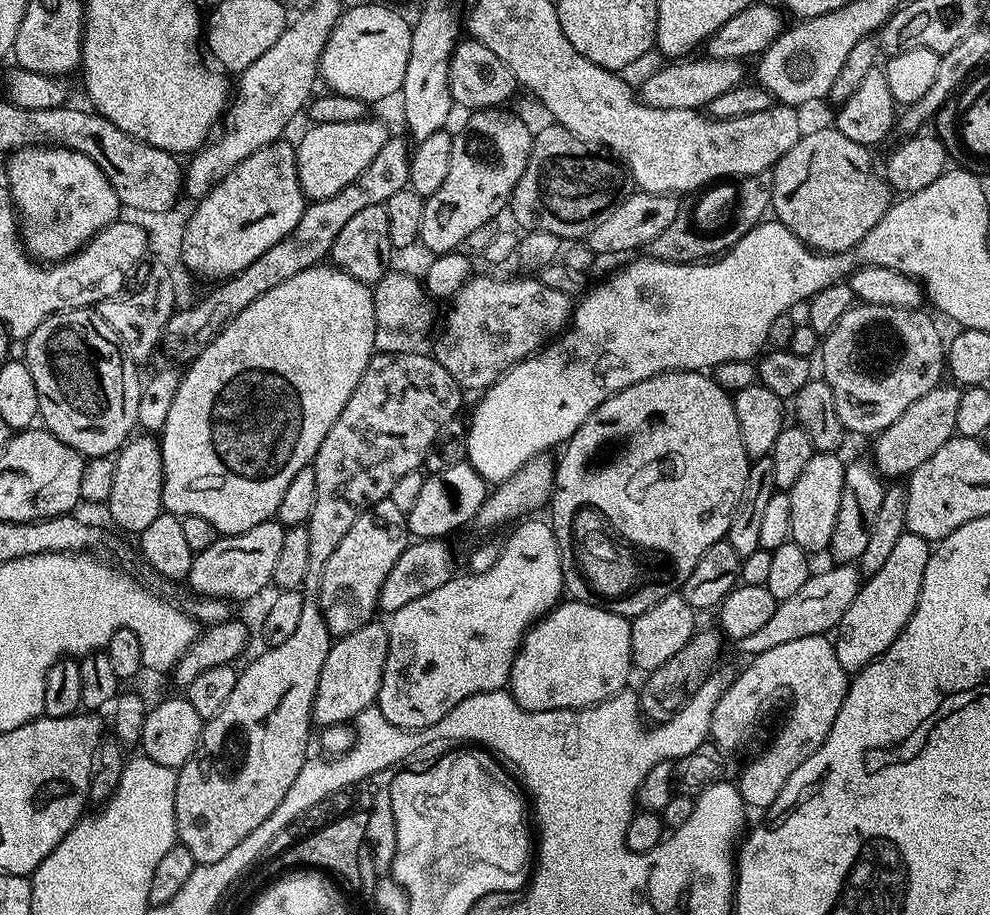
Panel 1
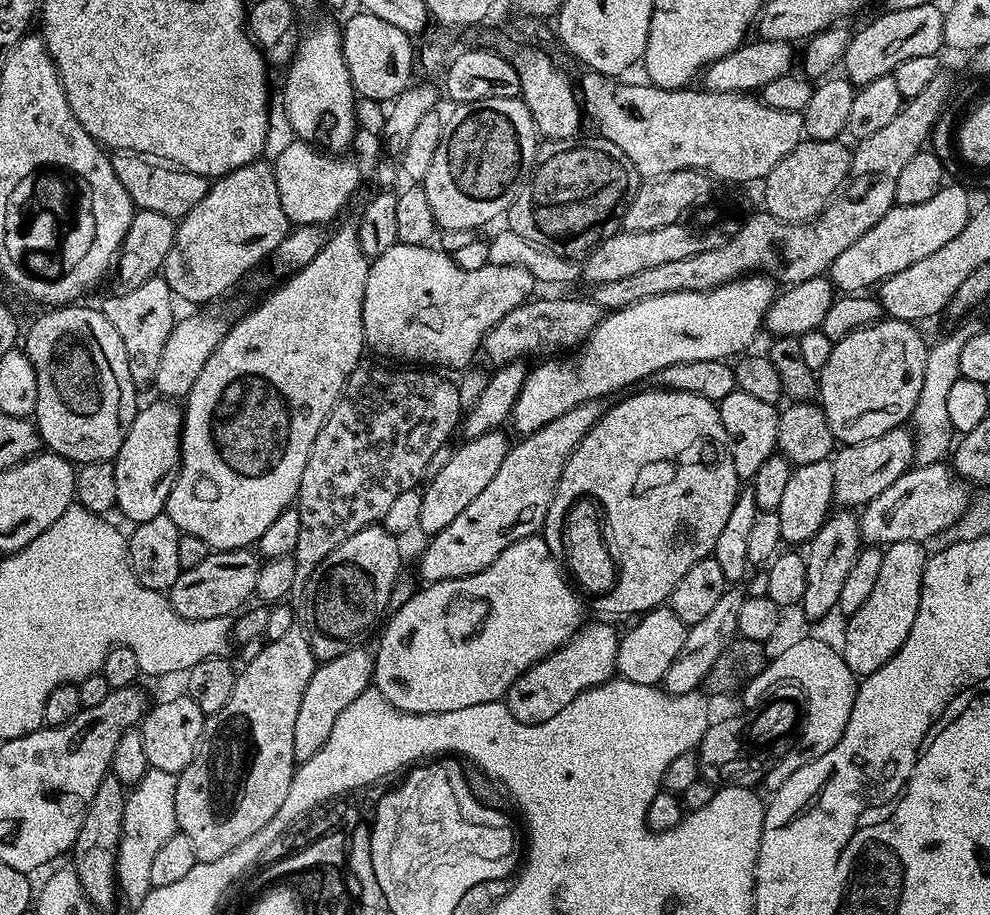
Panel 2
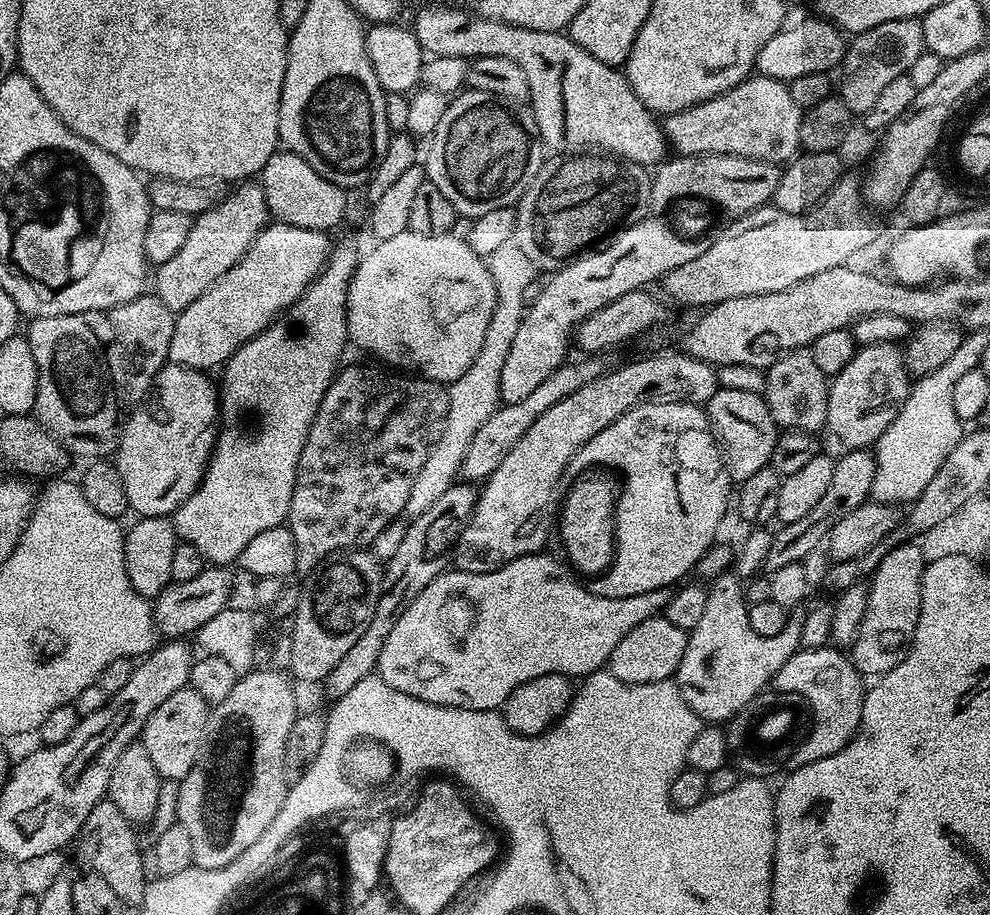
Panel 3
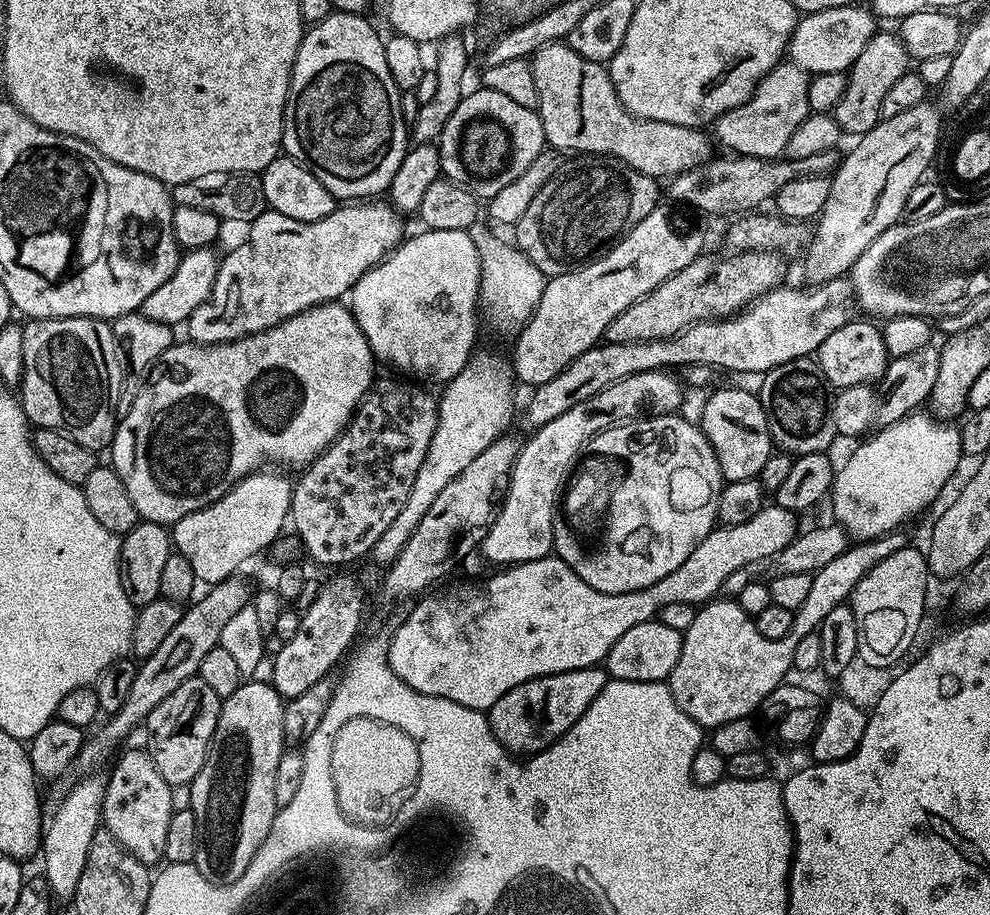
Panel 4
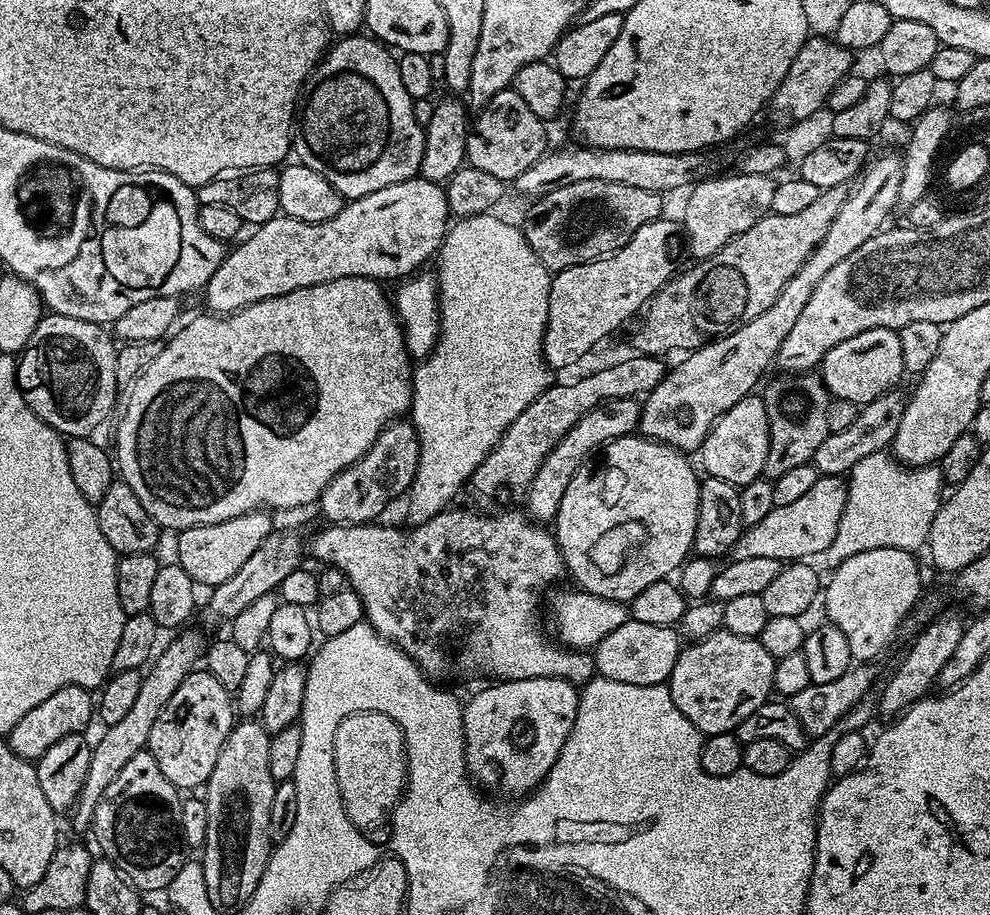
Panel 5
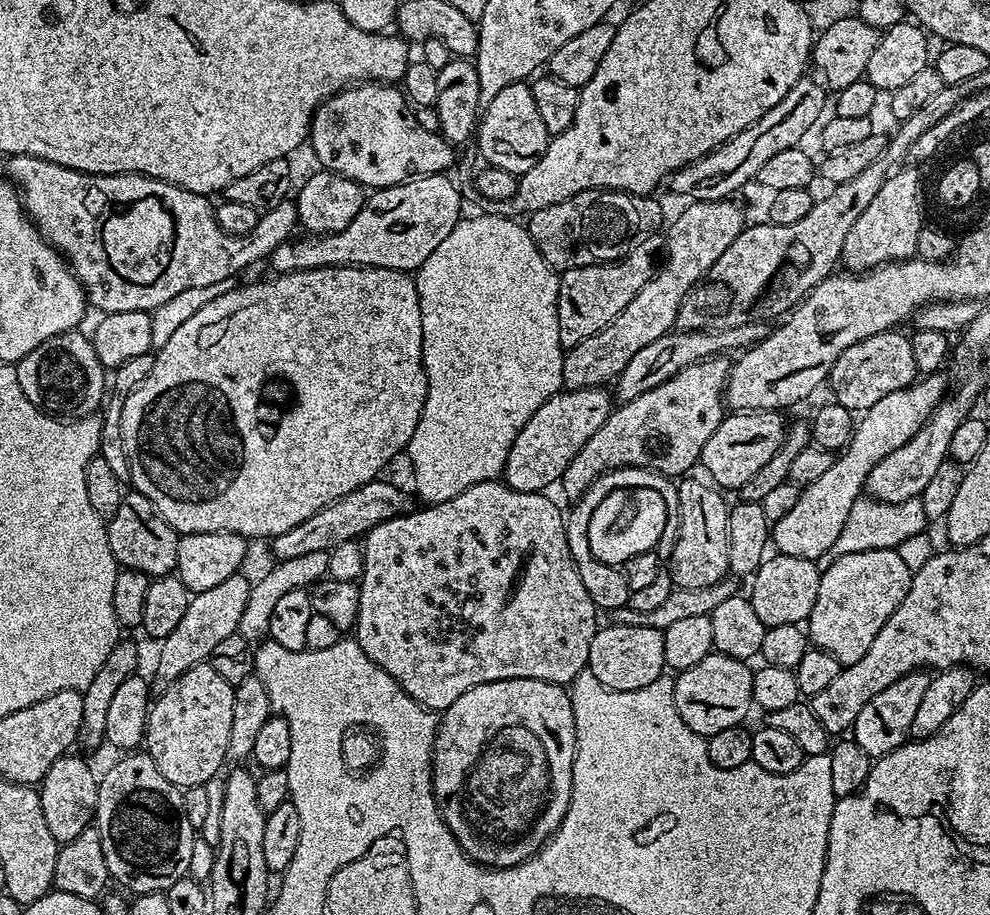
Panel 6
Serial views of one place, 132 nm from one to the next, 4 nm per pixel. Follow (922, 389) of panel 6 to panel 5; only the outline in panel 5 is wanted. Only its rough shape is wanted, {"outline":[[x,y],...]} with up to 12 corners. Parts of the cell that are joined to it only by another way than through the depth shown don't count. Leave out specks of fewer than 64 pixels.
{"outline":[[820,476],[741,531],[731,559],[823,557],[847,493]]}

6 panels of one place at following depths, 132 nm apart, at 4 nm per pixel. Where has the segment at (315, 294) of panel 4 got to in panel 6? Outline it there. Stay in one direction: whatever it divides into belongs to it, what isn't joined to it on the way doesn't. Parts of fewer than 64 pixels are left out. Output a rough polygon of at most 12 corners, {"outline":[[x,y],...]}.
{"outline":[[448,174],[375,189],[346,230],[278,246],[277,273],[415,273],[462,219]]}

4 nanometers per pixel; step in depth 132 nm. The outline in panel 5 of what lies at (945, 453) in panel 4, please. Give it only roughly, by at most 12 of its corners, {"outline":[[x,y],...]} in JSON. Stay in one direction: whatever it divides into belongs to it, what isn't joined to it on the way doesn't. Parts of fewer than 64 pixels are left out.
{"outline":[[887,451],[846,477],[822,562],[927,545],[946,481]]}

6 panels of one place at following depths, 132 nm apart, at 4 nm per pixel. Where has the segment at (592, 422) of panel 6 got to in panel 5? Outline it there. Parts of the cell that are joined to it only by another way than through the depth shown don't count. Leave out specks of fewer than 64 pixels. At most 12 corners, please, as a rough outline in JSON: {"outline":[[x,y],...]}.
{"outline":[[631,354],[548,386],[472,475],[484,496],[527,489],[574,425],[607,400],[652,392],[668,371]]}

